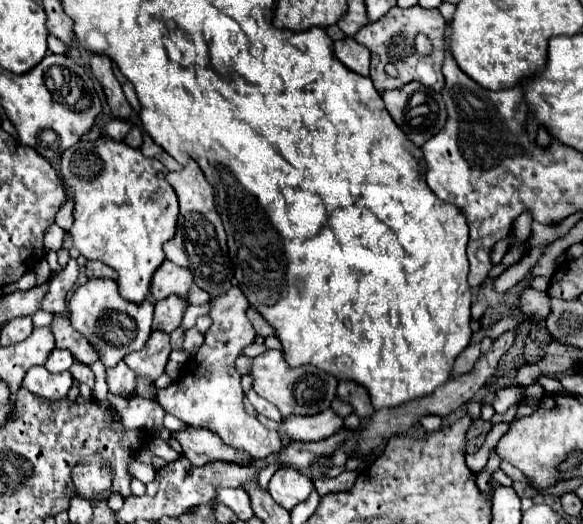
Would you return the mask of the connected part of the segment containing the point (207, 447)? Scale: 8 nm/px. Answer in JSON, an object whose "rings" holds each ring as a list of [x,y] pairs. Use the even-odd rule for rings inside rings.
{"rings":[[[188,427],[186,431],[174,433],[174,437],[180,441],[184,457],[196,467],[202,467],[210,461],[228,461],[240,465],[252,463],[252,457],[246,451],[236,451],[234,447],[228,447],[216,433],[208,429]]]}

